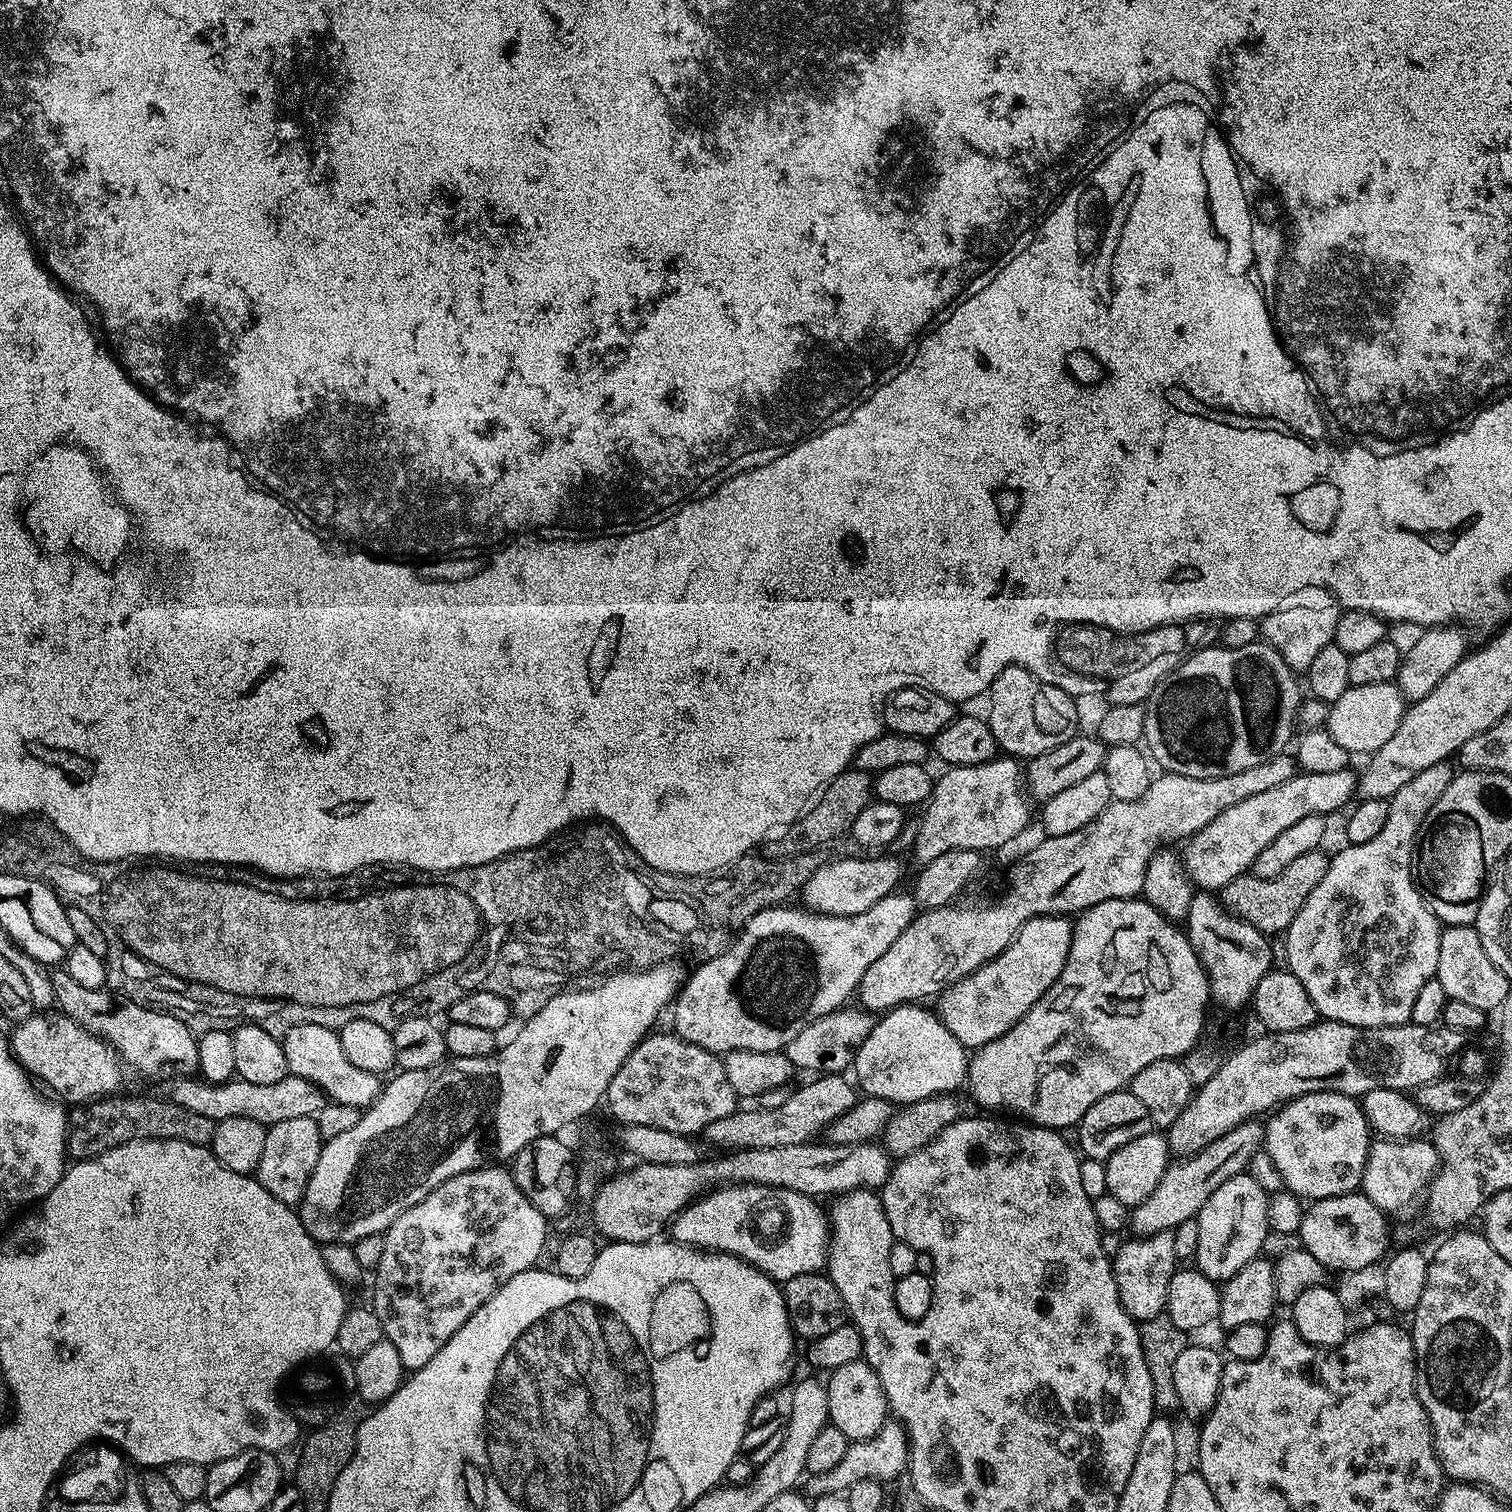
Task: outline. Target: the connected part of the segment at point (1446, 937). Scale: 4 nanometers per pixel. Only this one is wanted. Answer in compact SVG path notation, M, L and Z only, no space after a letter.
M1449 924L1440 933L1440 945L1438 946L1438 970L1434 977L1442 982L1442 990L1446 990L1449 1000L1466 1002L1466 1006L1478 1006L1485 1014L1495 1013L1502 1006L1502 998L1510 990L1510 981L1504 977L1502 970L1490 962L1486 950L1482 947L1482 938L1476 933L1475 927L1470 924Z

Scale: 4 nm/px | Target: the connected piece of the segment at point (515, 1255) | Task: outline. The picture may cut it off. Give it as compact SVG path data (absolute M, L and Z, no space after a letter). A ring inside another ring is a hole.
M485 1166L483 1168L475 1168L469 1172L463 1172L454 1178L450 1178L446 1182L442 1182L442 1186L438 1186L430 1194L426 1194L426 1198L422 1202L410 1206L410 1210L402 1213L399 1218L388 1227L387 1232L383 1233L384 1249L382 1250L382 1262L378 1262L378 1266L374 1270L376 1289L372 1292L370 1307L378 1314L378 1322L382 1322L384 1339L392 1343L394 1350L398 1350L399 1357L402 1358L405 1369L413 1372L424 1366L438 1350L442 1350L442 1346L446 1346L446 1342L455 1332L462 1330L462 1326L466 1326L466 1322L471 1316L473 1316L507 1280L514 1278L514 1274L525 1274L528 1269L537 1267L538 1261L536 1261L536 1259L543 1254L544 1243L548 1240L548 1224L549 1221L546 1217L529 1202L526 1194L522 1194L522 1190L516 1185L516 1180L507 1167ZM492 1199L496 1199L497 1202L500 1203L500 1212L495 1212L495 1210L492 1209Z

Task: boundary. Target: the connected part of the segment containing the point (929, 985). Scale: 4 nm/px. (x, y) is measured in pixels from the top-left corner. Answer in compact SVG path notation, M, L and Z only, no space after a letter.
M1281 754L1262 762L1258 766L1250 766L1250 770L1238 770L1238 774L1226 774L1218 778L1190 778L1186 774L1164 772L1157 775L1146 786L1146 791L1133 800L1113 800L1082 830L1074 830L1074 834L1043 837L1041 844L1036 844L1008 872L1008 889L997 900L989 904L960 904L953 902L946 908L930 908L921 911L898 934L894 946L878 958L878 962L870 962L870 970L862 974L860 985L855 995L859 1007L873 1014L883 1014L902 1004L924 1002L927 996L939 997L945 988L954 982L966 978L974 970L978 970L986 962L990 962L1020 933L1020 927L1035 916L1066 916L1085 912L1090 906L1107 900L1131 900L1139 897L1144 890L1144 875L1150 858L1165 846L1175 845L1175 840L1187 841L1196 835L1222 810L1230 810L1230 806L1238 806L1242 798L1250 798L1254 794L1263 794L1274 786L1282 786L1282 782L1290 782L1298 771L1298 765L1291 755Z

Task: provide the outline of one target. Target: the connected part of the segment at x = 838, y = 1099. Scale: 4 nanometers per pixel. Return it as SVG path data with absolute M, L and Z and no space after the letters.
M820 1074L809 1084L800 1089L789 1091L786 1102L774 1109L762 1109L752 1106L743 1112L731 1112L726 1118L717 1118L702 1131L702 1136L709 1145L720 1150L743 1150L745 1148L769 1148L770 1146L790 1146L791 1144L807 1144L825 1131L838 1117L846 1114L856 1104L857 1089L851 1079L843 1080L840 1074Z

